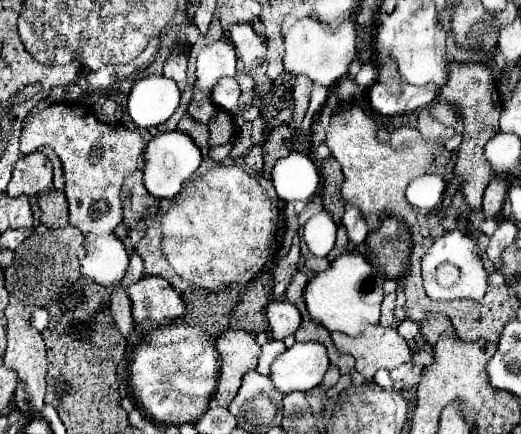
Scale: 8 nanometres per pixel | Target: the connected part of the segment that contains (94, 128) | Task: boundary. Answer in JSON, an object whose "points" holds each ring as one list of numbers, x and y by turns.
{"points":[[57,103,31,115,31,119,27,119,21,131,23,155,29,155,31,151,37,151,39,147,45,147,45,145,51,147,63,163,65,197,69,203,69,223,71,223,71,215,123,215,123,207,119,201,121,185,123,185,123,179,137,169,137,159,143,153,143,139,137,131,131,131,121,123,105,125,97,121,97,117,91,111,87,111,87,107]]}

